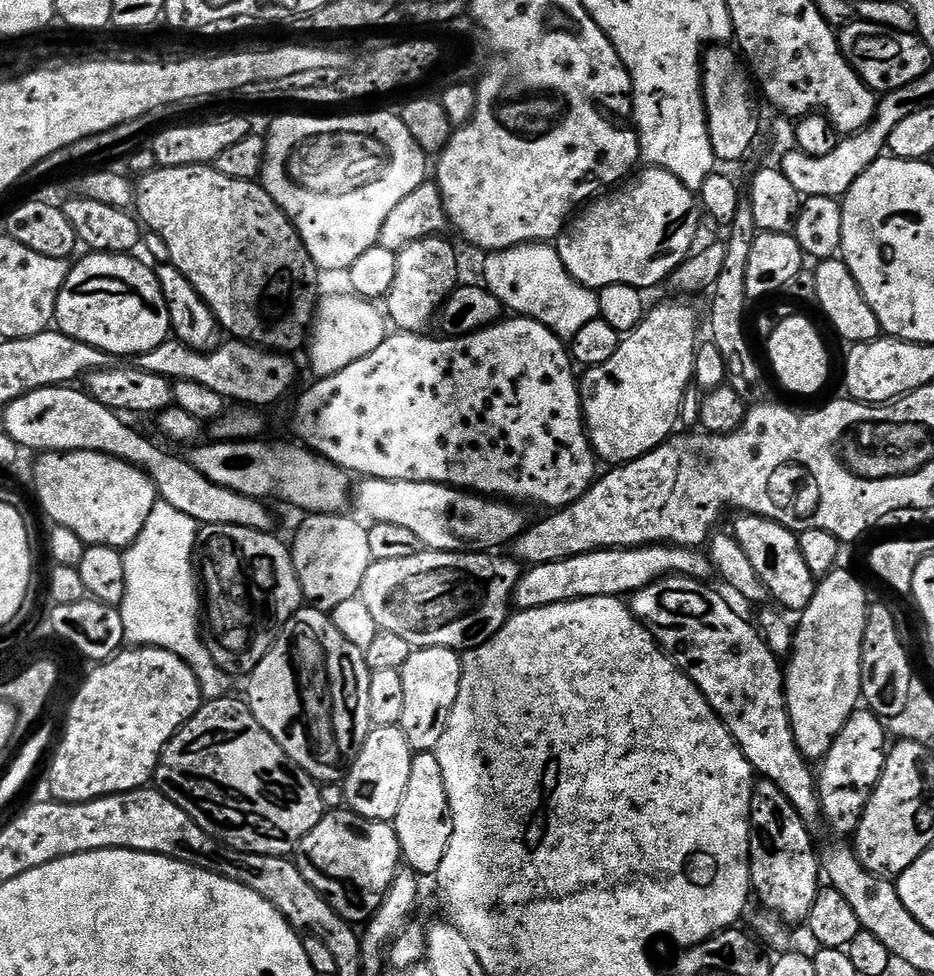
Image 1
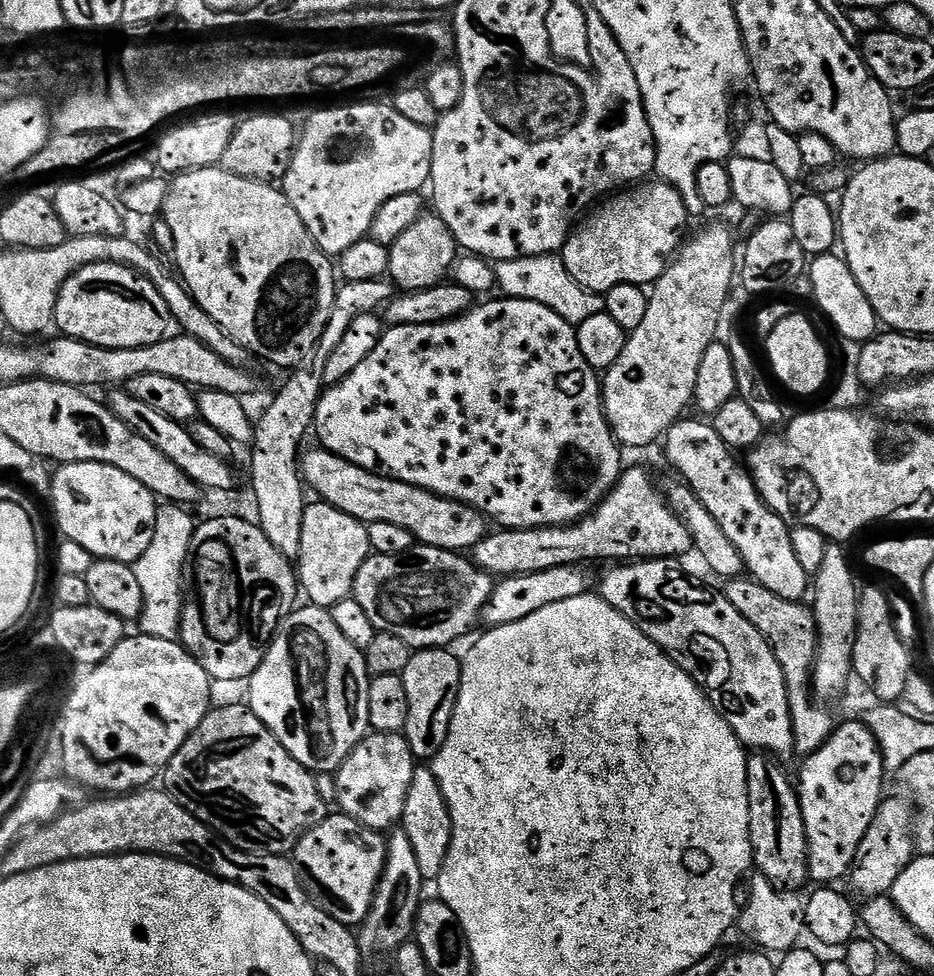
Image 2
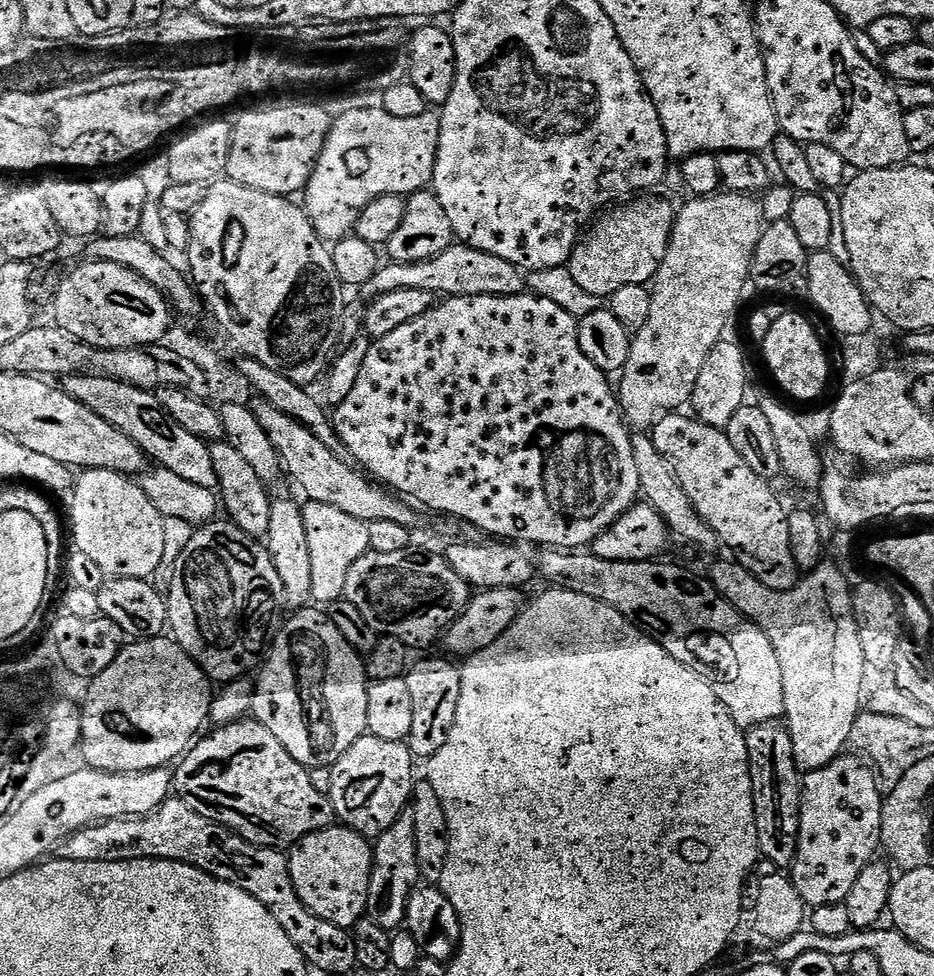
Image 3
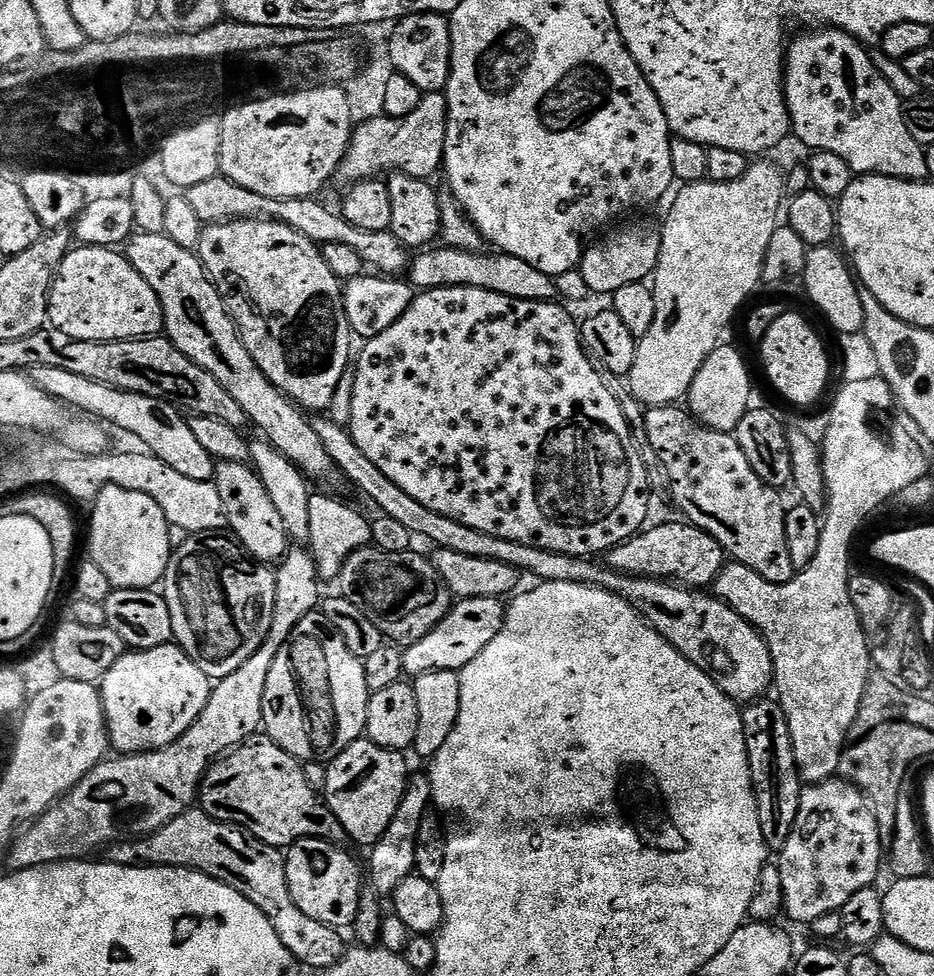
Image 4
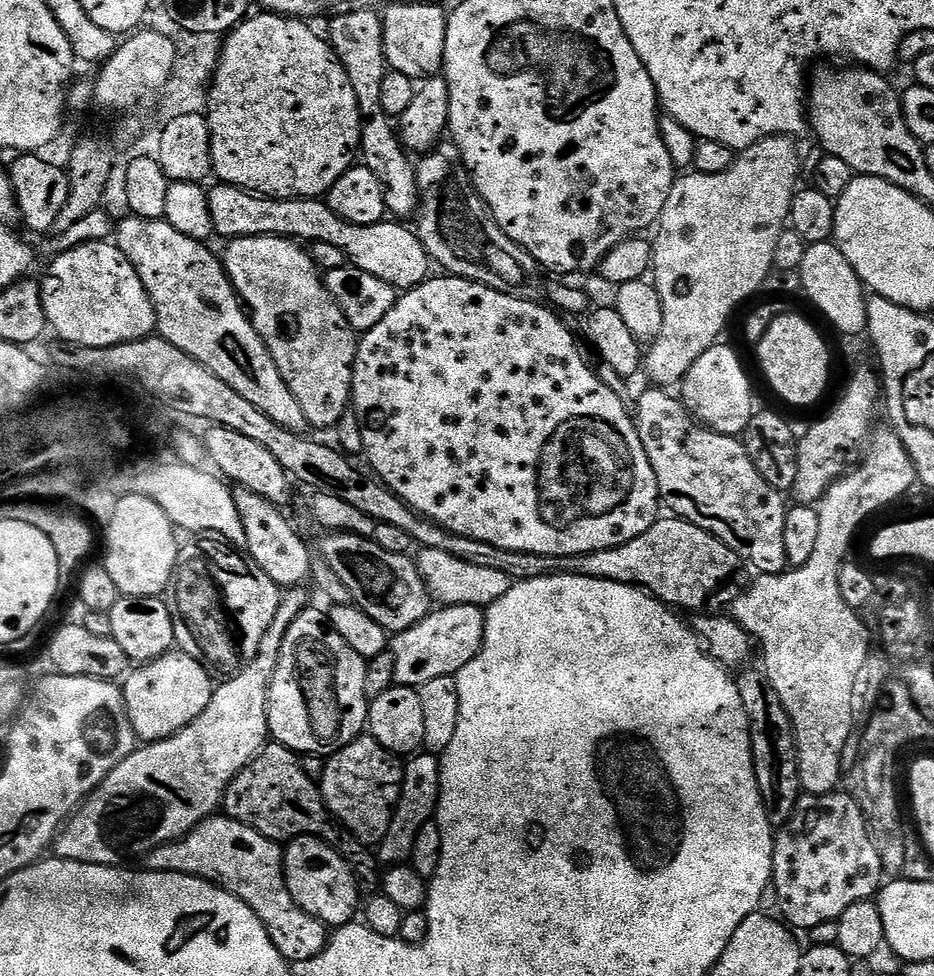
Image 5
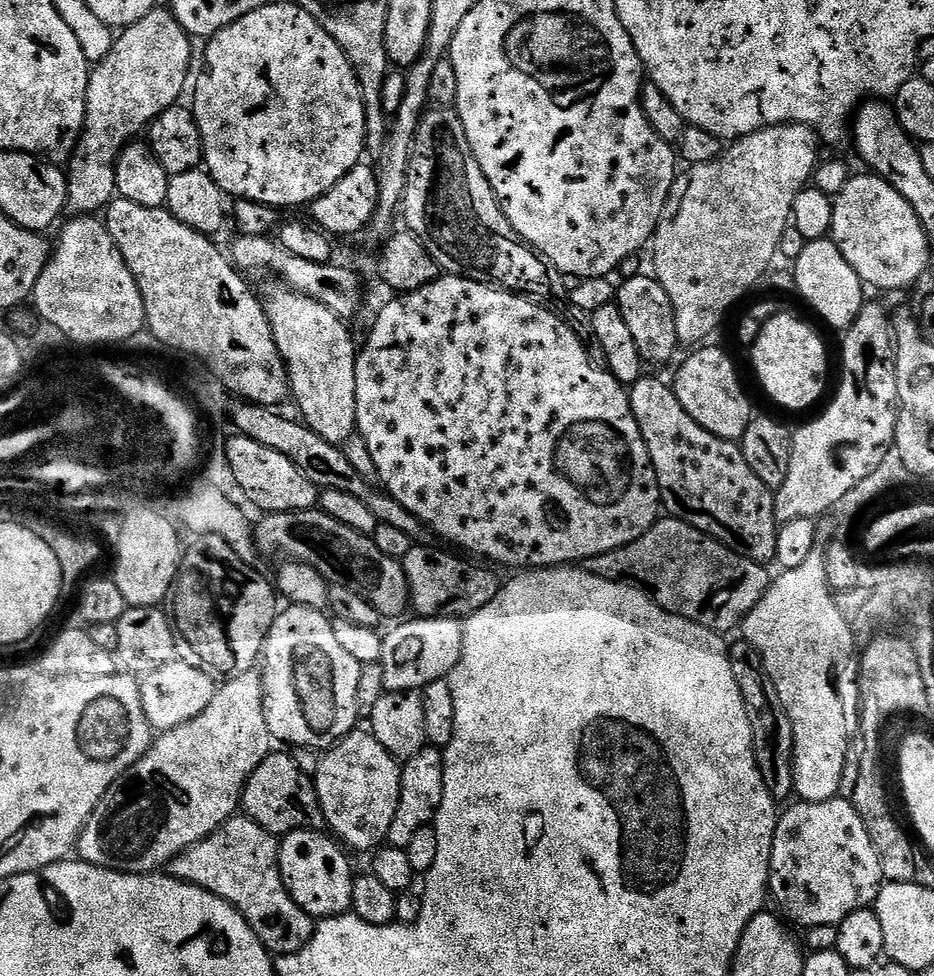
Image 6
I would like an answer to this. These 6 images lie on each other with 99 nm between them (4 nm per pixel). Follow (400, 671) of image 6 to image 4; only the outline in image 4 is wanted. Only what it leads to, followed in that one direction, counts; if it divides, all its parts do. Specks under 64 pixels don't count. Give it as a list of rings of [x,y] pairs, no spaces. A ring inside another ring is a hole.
[[[470,598],[469,600],[457,599],[452,605],[452,609],[434,626],[424,638],[418,638],[418,642],[407,645],[403,649],[404,653],[404,671],[409,677],[415,678],[433,672],[434,670],[450,670],[459,673],[490,642],[494,642],[494,634],[504,625],[504,613],[506,604],[503,599],[494,598]]]

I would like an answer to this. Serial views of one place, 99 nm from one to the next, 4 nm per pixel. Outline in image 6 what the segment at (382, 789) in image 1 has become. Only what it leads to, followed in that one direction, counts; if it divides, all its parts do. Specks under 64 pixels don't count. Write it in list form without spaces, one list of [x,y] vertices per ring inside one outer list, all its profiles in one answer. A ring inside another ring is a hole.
[[[353,730],[349,732],[343,740],[339,740],[338,743],[332,745],[321,755],[314,783],[320,805],[324,811],[325,825],[329,829],[332,827],[333,830],[331,829],[331,831],[349,849],[357,848],[360,852],[369,851],[368,853],[371,853],[373,850],[379,849],[387,841],[390,822],[394,822],[394,814],[398,810],[398,798],[400,797],[401,765],[386,750],[386,746],[382,746],[382,742],[378,742],[378,738],[373,736],[371,731],[360,731]]]

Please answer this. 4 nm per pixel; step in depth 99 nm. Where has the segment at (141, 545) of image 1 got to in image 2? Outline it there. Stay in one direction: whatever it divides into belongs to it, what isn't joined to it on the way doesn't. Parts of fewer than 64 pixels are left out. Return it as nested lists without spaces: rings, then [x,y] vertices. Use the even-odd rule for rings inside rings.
[[[165,503],[156,509],[154,539],[146,554],[135,562],[138,582],[142,585],[144,612],[138,621],[139,631],[145,636],[176,640],[180,634],[180,611],[184,608],[184,563],[189,563],[192,539],[196,533],[197,521],[187,507]]]

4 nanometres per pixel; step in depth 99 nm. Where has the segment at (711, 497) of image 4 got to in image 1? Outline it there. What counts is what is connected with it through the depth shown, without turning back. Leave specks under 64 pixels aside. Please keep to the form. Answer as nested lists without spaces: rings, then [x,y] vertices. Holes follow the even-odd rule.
[[[740,514],[735,518],[737,520],[730,527],[730,534],[750,557],[750,563],[753,564],[758,578],[762,578],[769,597],[773,601],[777,600],[775,603],[781,609],[789,608],[793,614],[803,612],[806,606],[810,606],[810,598],[814,598],[818,580],[810,574],[805,560],[802,559],[799,535],[778,522],[767,520],[765,516]]]

